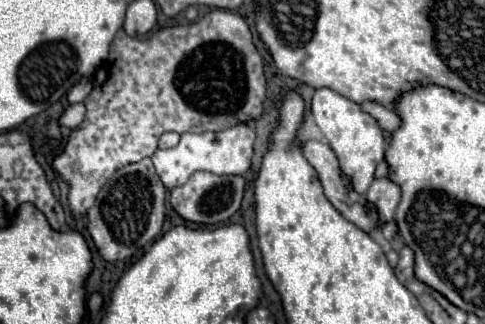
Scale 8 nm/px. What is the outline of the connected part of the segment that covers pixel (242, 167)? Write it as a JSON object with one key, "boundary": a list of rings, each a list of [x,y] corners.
{"boundary":[[[234,125],[218,133],[184,133],[180,143],[172,149],[158,149],[152,155],[158,177],[168,189],[174,189],[188,181],[194,171],[210,171],[216,175],[244,175],[250,169],[254,153],[254,131],[248,125]]]}

